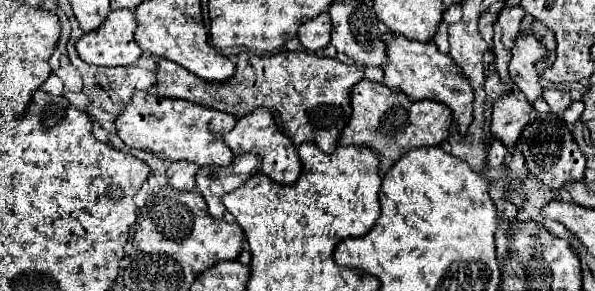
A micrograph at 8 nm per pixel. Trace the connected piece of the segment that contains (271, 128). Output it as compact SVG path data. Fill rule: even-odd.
M255 108L251 114L239 118L235 128L225 134L225 144L231 148L231 152L235 156L245 154L245 152L259 156L261 158L261 172L279 184L293 184L301 174L301 160L299 160L295 144L291 142L289 136L285 136L277 128L273 114L267 108Z

